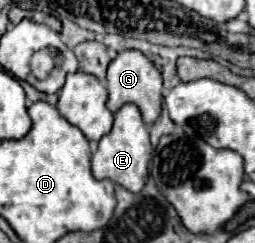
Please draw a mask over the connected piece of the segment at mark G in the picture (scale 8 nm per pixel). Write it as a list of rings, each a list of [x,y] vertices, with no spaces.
[[[122,50],[118,56],[108,64],[108,76],[106,76],[106,86],[108,86],[108,108],[116,112],[122,108],[122,104],[134,102],[146,124],[152,124],[162,110],[162,76],[156,70],[156,66],[140,52],[140,50]]]

